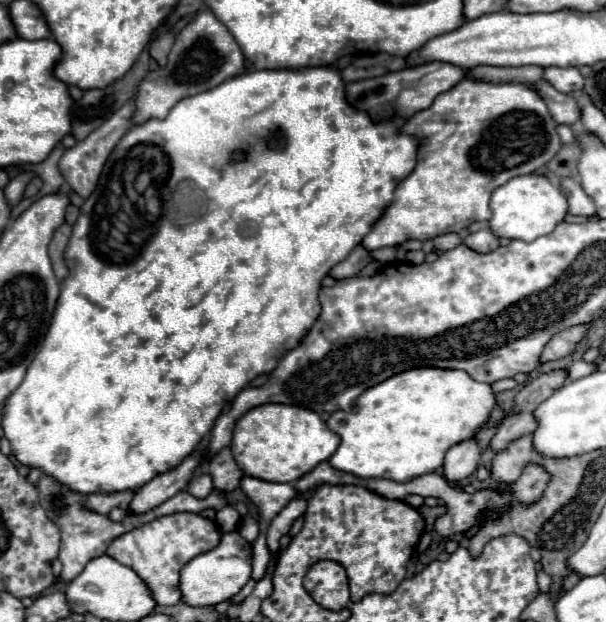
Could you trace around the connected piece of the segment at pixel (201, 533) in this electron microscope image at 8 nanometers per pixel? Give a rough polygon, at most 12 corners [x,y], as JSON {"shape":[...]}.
{"shape":[[200,514],[156,518],[106,554],[174,606],[180,570],[222,534]]}

